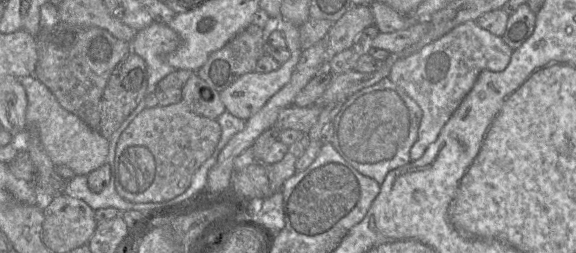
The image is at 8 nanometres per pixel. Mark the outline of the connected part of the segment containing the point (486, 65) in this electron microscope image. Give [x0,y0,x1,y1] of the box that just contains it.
[388,20,513,161]

